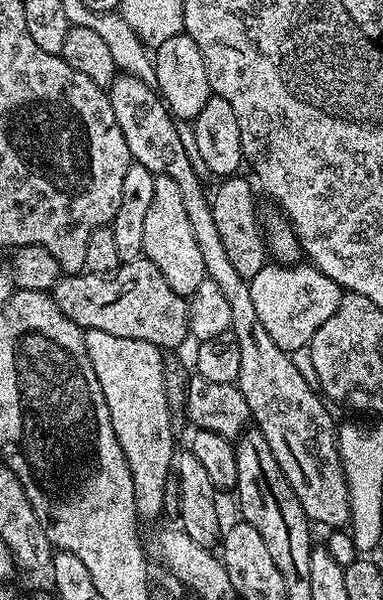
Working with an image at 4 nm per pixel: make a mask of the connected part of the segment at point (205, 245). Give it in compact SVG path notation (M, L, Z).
M119 73L111 82L109 96L113 115L117 115L117 127L121 127L125 143L129 143L132 162L145 167L150 173L169 175L181 191L189 224L193 226L197 248L205 263L207 280L221 287L229 303L229 331L237 339L237 348L241 351L237 384L241 395L245 395L254 428L265 435L265 443L269 443L273 459L277 459L277 467L281 467L285 479L289 479L289 487L293 487L308 521L316 526L346 526L351 520L351 512L343 461L339 458L337 421L331 418L316 386L305 383L305 375L297 371L291 354L277 347L273 343L273 335L269 335L261 324L253 307L248 278L237 275L221 244L221 234L213 224L208 192L203 191L200 173L193 171L193 163L189 163L188 146L183 145L181 135L177 135L175 118L152 86L128 73Z

